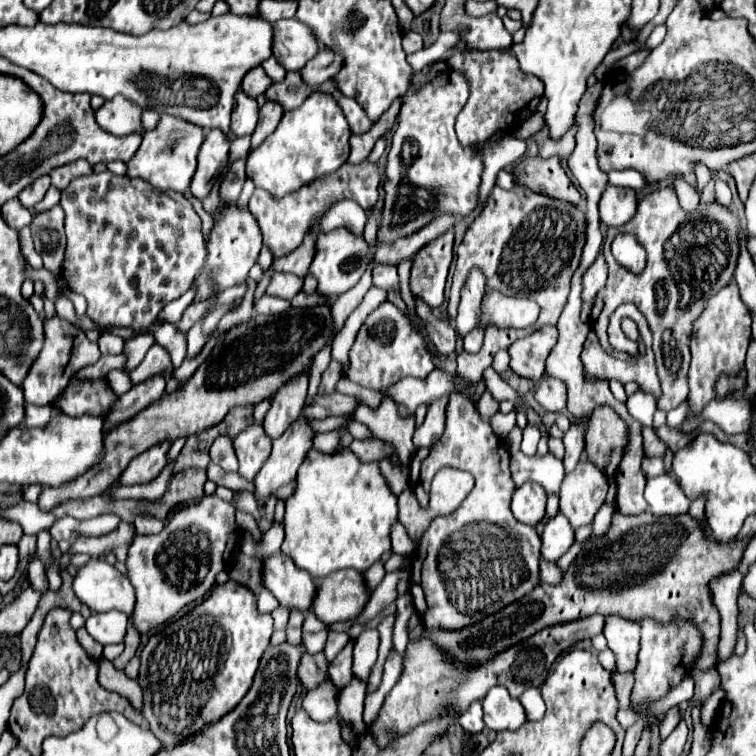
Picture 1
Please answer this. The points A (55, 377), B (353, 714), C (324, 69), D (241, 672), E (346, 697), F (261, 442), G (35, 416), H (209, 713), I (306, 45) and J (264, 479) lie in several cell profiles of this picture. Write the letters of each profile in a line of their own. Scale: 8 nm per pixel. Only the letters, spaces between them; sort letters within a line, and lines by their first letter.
A
B E
C
D H
F
G
I
J

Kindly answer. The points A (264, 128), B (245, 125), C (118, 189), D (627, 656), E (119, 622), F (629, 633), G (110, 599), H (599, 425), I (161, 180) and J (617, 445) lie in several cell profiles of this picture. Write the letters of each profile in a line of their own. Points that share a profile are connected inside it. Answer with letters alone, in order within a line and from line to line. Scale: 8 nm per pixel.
A
B
C
D F
E
G
H J
I

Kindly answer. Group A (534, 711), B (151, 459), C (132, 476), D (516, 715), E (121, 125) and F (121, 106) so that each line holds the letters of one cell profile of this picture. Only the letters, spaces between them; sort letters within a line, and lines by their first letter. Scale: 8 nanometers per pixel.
A
B C
D
E F

